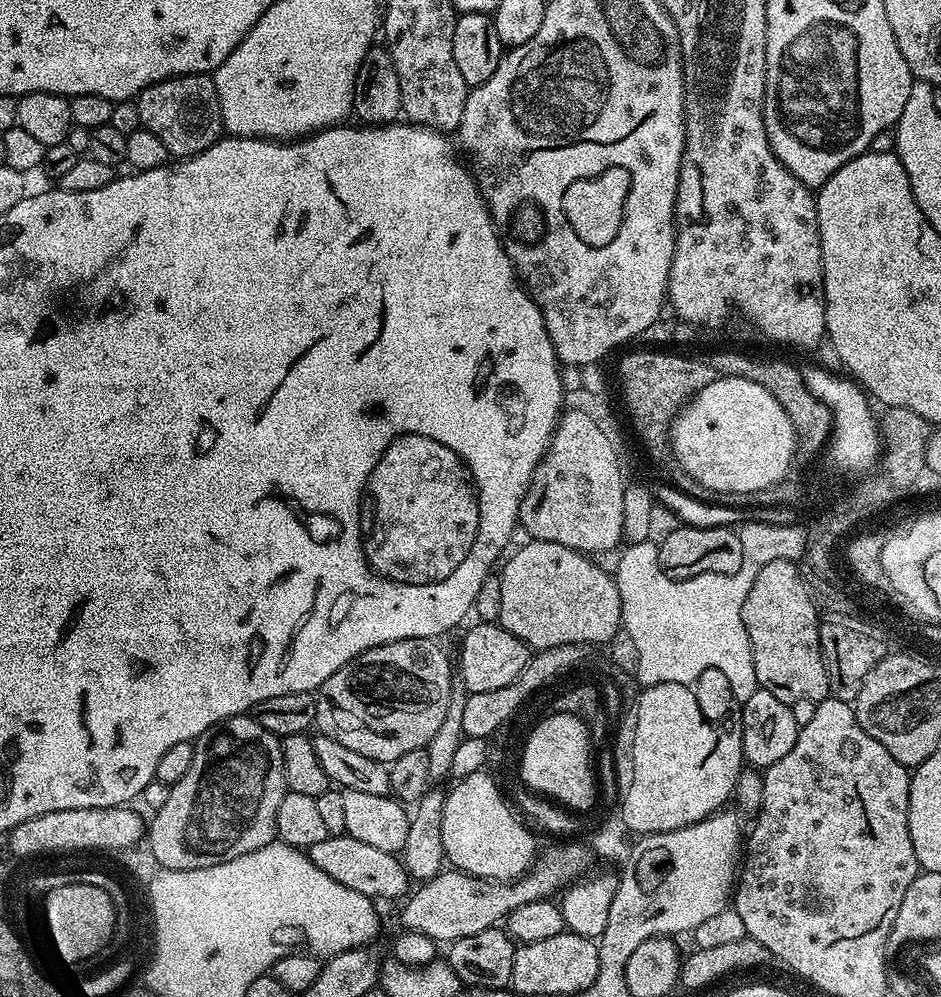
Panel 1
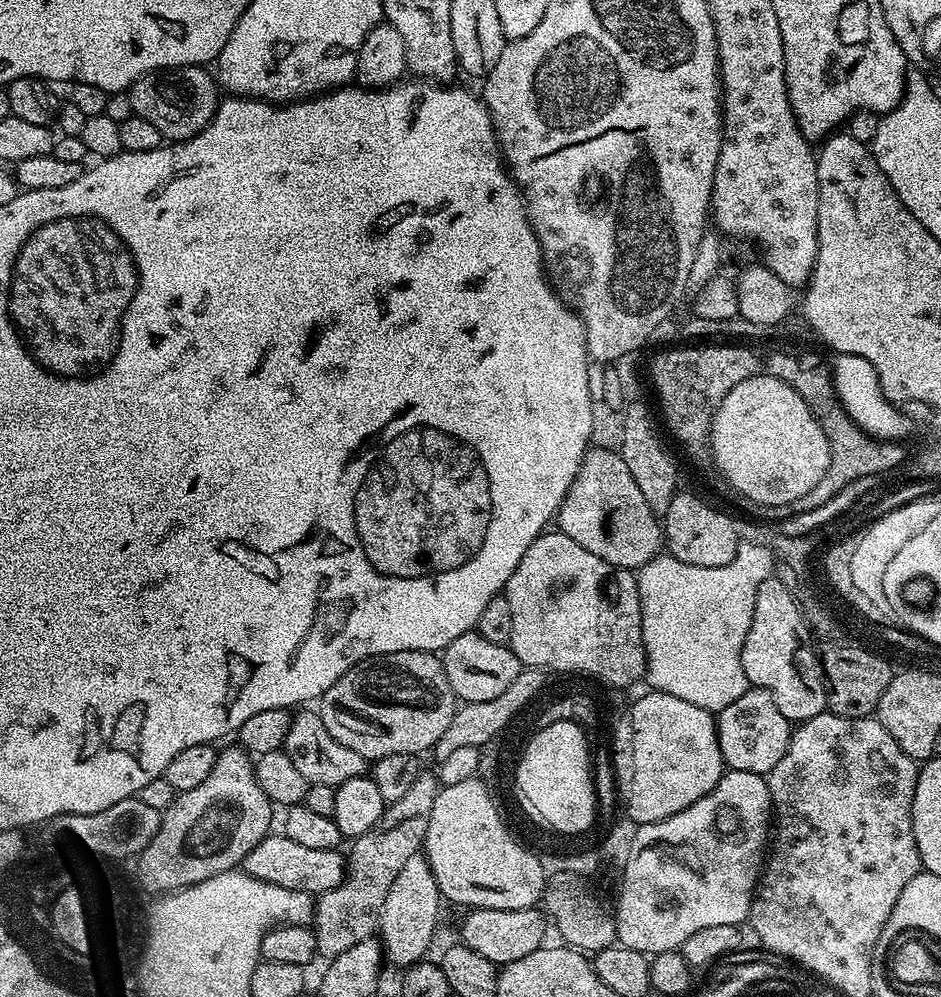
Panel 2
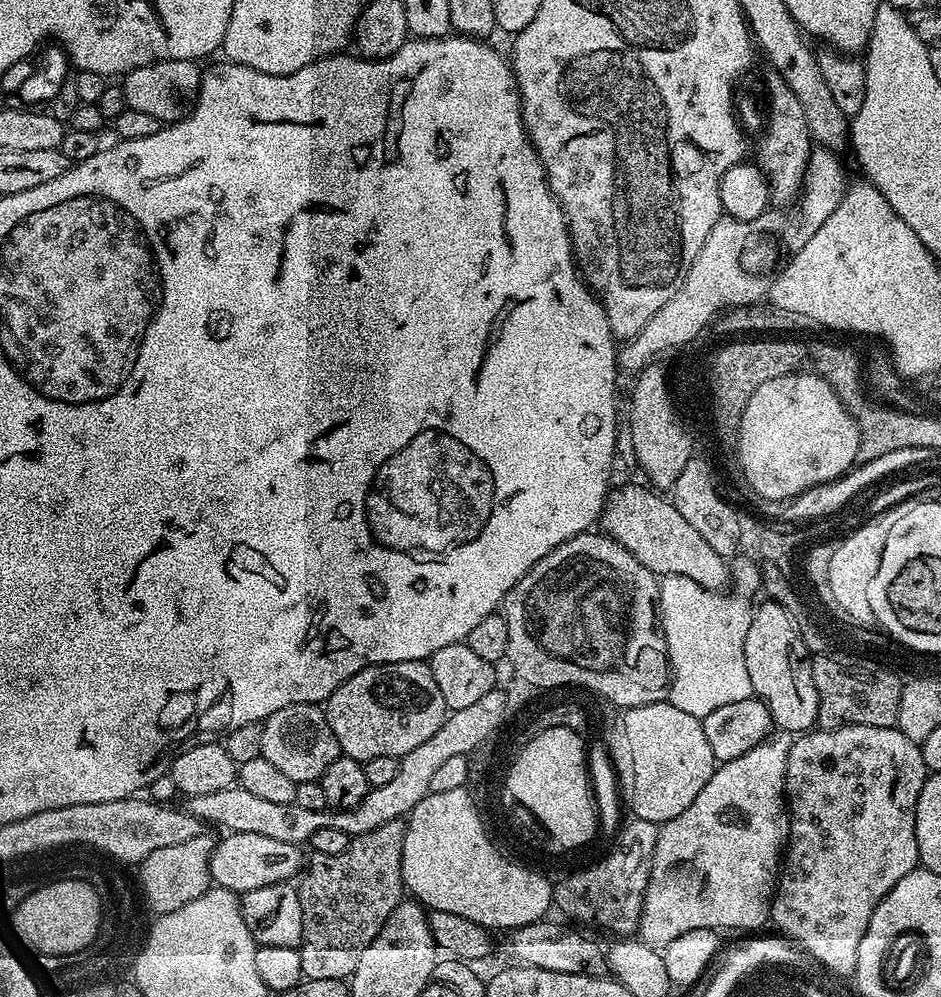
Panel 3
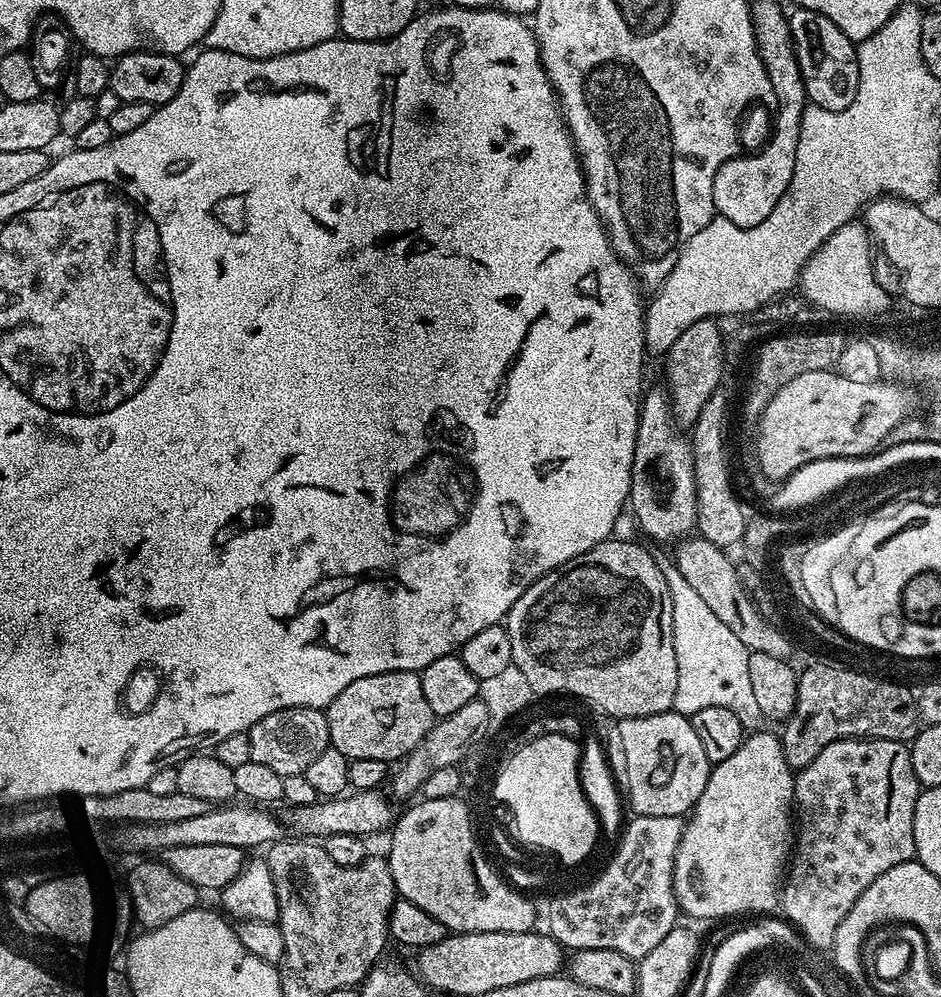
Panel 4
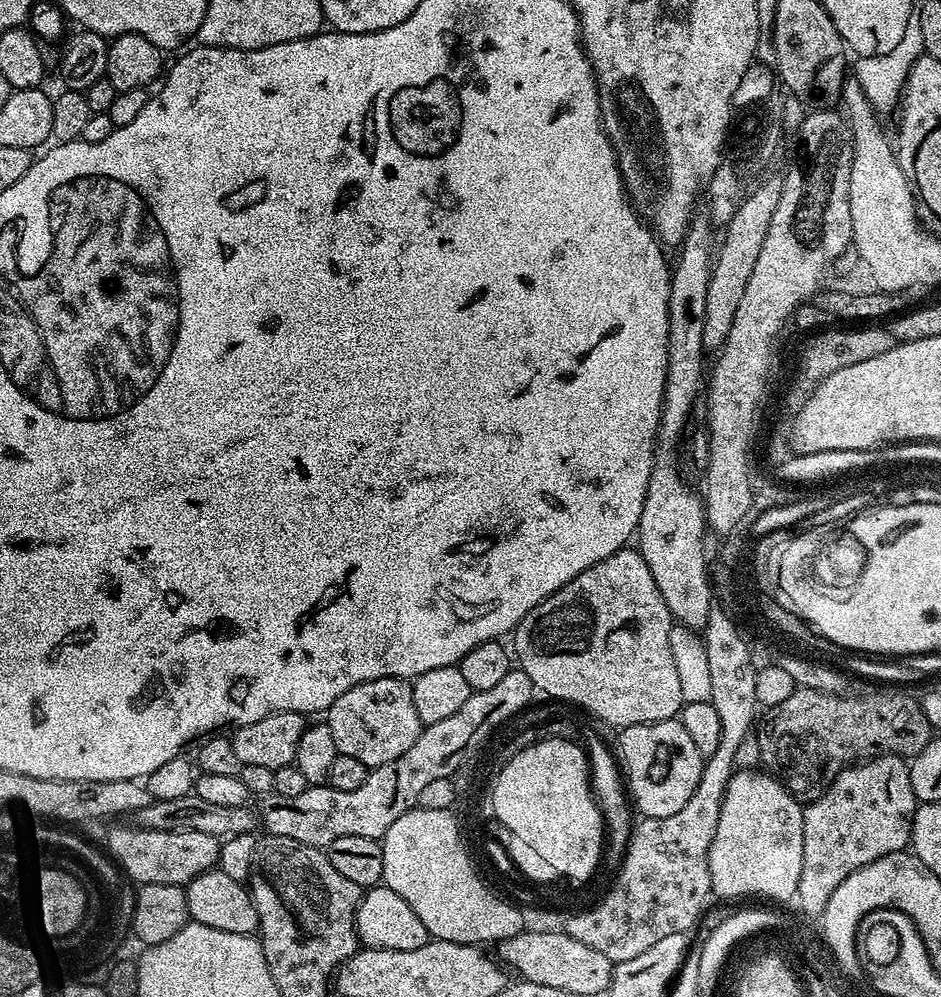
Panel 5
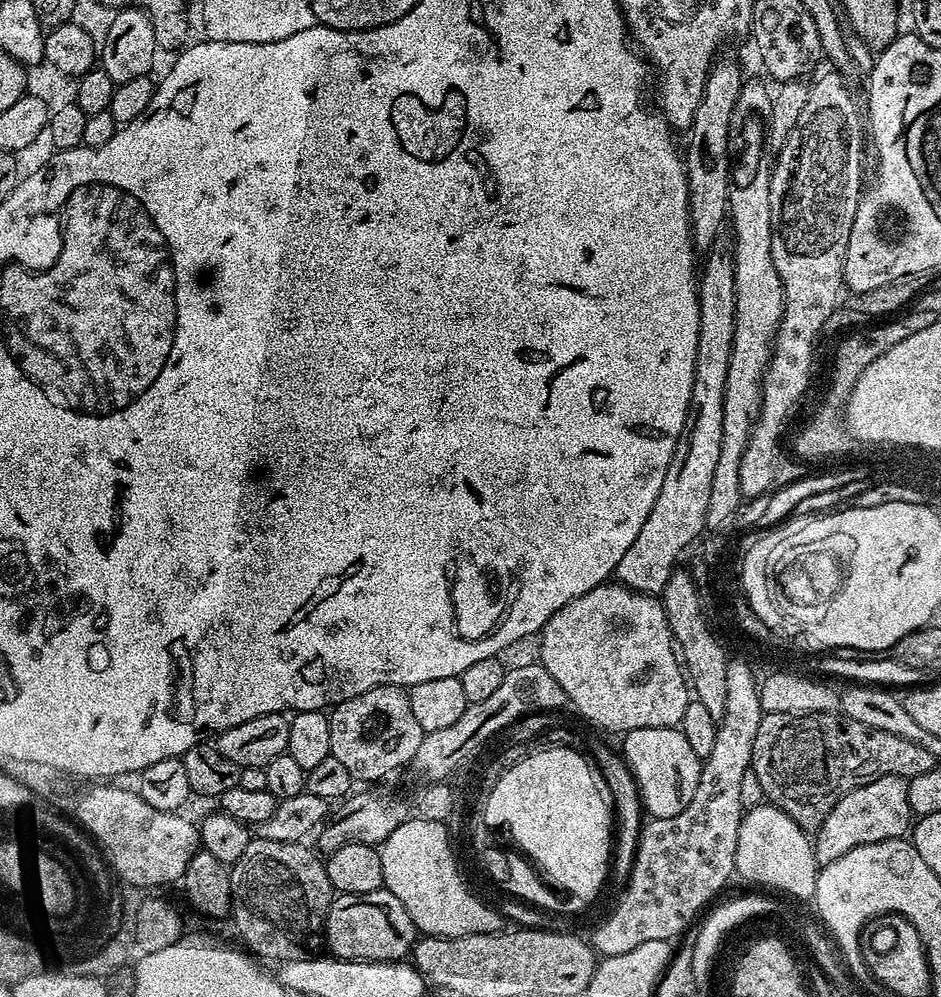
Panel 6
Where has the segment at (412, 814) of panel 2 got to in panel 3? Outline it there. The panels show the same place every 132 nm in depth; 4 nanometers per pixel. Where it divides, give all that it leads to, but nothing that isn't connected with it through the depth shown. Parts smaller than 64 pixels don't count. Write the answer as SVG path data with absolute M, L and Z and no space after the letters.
M403 819L391 820L390 822L386 822L386 826L378 826L378 830L370 830L366 834L349 839L346 850L342 850L342 854L331 856L330 854L322 854L321 852L312 852L309 855L309 860L307 857L306 863L299 873L298 883L296 884L298 902L302 902L302 942L300 943L299 950L300 957L302 958L302 970L307 979L338 978L347 981L358 966L358 958L362 954L362 950L366 950L366 946L370 946L370 942L374 942L374 938L378 934L378 930L382 930L386 918L390 918L392 911L399 906L406 892L404 879L402 878L402 842L404 841L405 827L406 824Z

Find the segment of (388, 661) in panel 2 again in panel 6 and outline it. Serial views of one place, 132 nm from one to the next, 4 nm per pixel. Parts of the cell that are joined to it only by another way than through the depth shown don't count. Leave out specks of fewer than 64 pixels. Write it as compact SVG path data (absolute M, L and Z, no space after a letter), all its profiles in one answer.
M387 684L366 690L366 694L358 694L346 702L335 705L331 709L328 721L330 722L330 750L332 756L350 770L353 781L380 780L400 767L411 765L414 754L418 754L418 746L422 746L424 731L414 719L410 710L410 698L407 691L399 684Z

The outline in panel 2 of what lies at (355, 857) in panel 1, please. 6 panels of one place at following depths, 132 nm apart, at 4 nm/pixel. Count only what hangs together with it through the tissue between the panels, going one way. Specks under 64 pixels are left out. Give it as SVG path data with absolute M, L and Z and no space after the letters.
M269 834L254 850L244 856L243 871L262 882L277 884L283 888L298 890L305 894L319 894L332 890L342 883L346 875L346 860L335 848L313 850L311 846L301 846L283 834Z

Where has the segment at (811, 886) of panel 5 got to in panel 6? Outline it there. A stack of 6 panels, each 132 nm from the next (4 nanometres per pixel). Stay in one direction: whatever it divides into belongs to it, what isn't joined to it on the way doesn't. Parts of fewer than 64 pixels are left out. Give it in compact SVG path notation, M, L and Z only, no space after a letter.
M877 776L868 784L850 790L826 814L820 828L814 832L816 863L823 866L842 858L858 846L866 846L883 840L899 840L909 831L914 813L908 797L908 780L902 776Z

